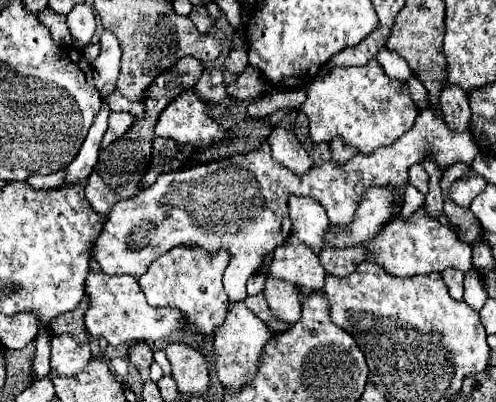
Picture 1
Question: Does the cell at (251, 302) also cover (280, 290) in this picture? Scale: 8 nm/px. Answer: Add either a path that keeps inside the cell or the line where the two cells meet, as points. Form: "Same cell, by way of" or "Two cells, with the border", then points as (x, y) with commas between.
Two cells, with the border (263, 291), (269, 306)

